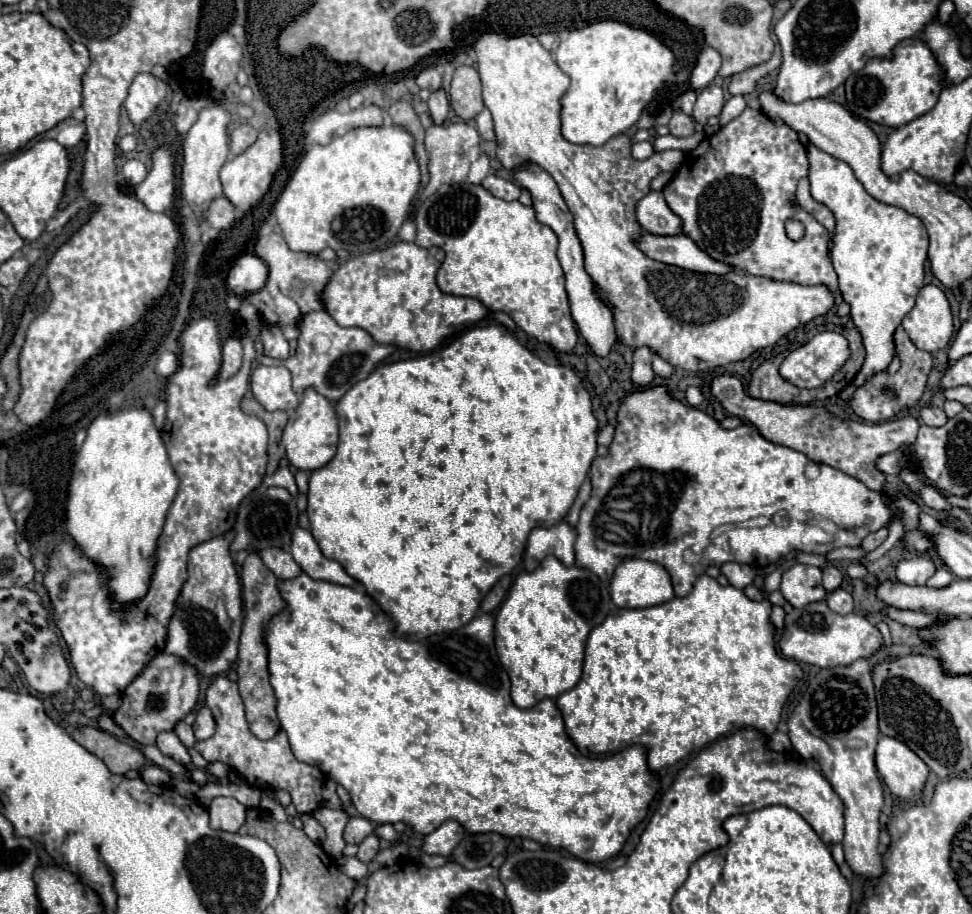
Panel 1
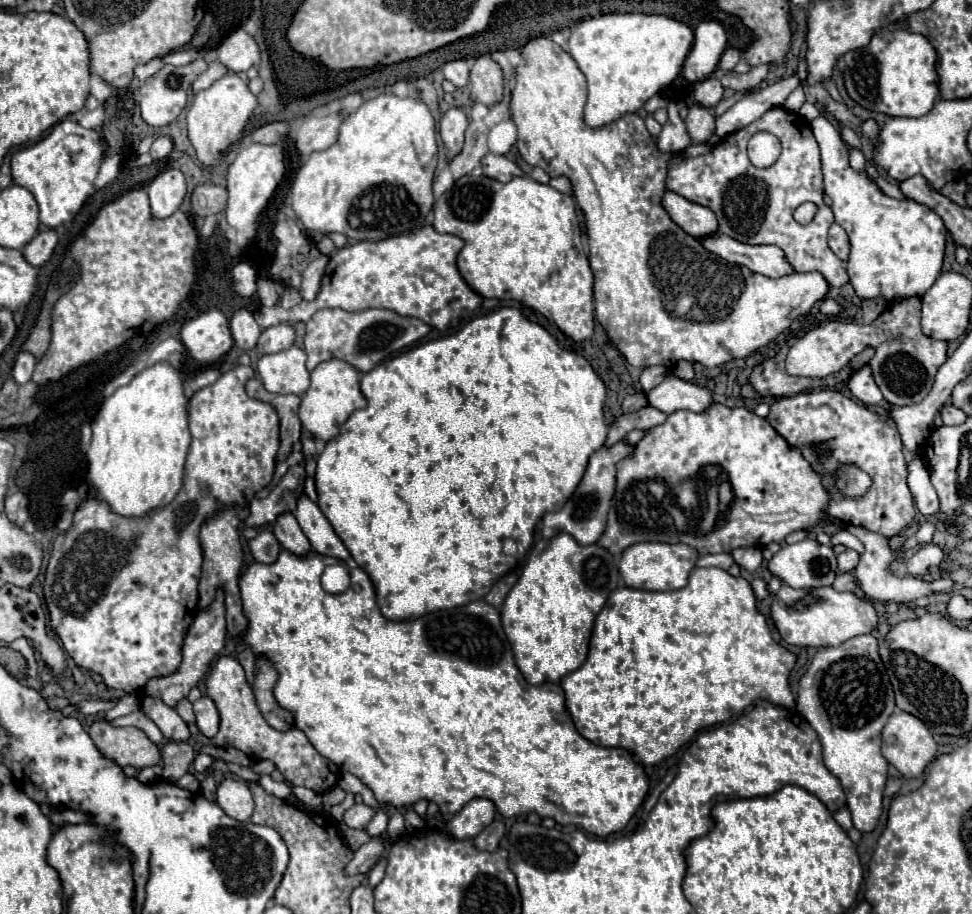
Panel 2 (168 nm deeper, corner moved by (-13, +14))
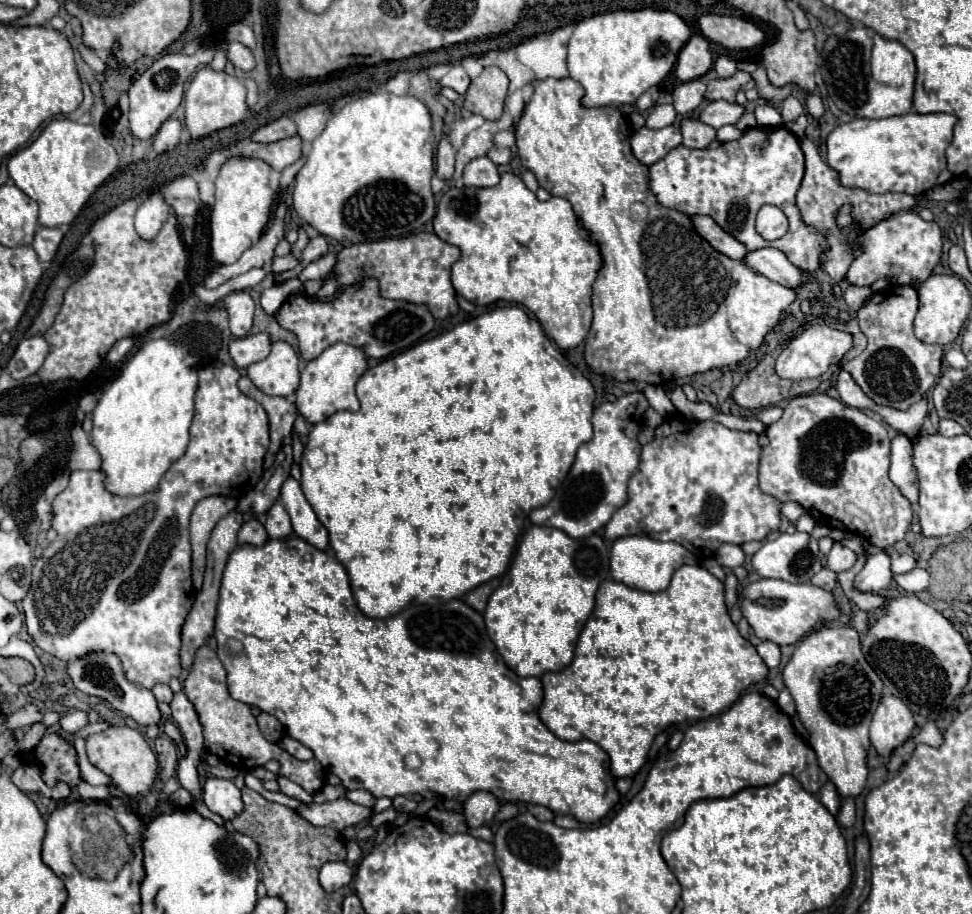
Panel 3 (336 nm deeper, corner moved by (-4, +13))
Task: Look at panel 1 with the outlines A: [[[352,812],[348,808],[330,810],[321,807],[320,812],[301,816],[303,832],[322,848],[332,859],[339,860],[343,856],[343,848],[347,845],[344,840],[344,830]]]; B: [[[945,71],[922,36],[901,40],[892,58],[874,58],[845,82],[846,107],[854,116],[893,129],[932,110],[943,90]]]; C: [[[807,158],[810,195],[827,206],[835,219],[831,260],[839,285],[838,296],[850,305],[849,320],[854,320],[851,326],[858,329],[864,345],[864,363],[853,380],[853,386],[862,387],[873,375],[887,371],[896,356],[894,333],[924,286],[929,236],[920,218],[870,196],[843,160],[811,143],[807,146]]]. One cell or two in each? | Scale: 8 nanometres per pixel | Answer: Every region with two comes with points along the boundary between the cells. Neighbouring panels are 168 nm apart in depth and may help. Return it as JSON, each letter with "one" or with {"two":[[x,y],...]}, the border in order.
{"A":{"two":[[312,814],[324,829],[322,844]]},"B":"one","C":"one"}

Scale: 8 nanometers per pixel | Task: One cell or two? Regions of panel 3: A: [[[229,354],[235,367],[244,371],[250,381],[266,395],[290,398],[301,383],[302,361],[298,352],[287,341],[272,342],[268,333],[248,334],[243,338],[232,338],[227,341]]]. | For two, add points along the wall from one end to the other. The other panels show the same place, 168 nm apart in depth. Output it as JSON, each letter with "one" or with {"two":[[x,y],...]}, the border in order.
{"A":{"two":[[273,343],[266,356],[253,362],[245,370]]}}

